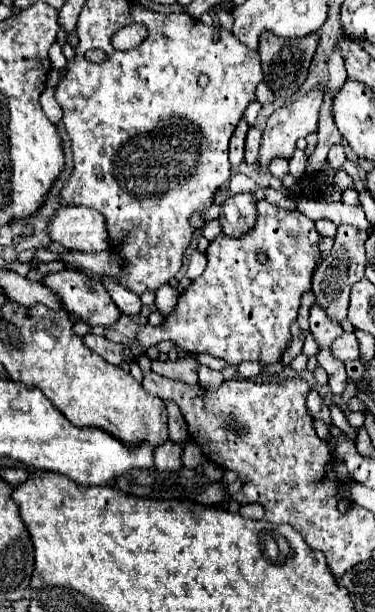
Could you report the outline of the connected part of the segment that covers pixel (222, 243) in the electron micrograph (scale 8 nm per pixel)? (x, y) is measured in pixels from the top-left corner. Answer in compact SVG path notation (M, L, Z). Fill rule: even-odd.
M267 200L257 202L257 224L255 228L241 238L227 238L219 234L207 248L207 268L205 272L191 282L191 286L179 296L175 308L165 316L163 324L151 326L145 324L137 336L135 348L123 346L123 362L131 362L137 354L143 354L149 346L155 346L163 340L173 342L189 354L211 354L215 358L227 360L237 366L243 360L273 364L279 362L285 348L291 344L291 324L297 320L297 310L301 304L301 296L311 290L311 276L315 270L315 260L319 256L319 234L315 230L313 220L303 216L299 210L289 212L267 204ZM263 250L267 254L267 262L259 264L255 254Z

